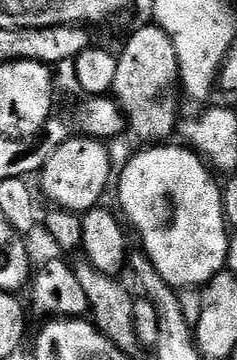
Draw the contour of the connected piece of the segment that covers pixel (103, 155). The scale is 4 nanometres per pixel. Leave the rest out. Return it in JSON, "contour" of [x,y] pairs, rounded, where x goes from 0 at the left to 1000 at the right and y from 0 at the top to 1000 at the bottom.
{"contour":[[[304,383],[241,417],[224,417],[224,439],[190,450],[181,475],[160,481],[156,503],[181,519],[181,533],[236,578],[270,578],[278,589],[346,594],[384,586],[422,564],[451,508],[473,508],[468,433],[451,425],[456,403],[426,389],[380,383]]]}

